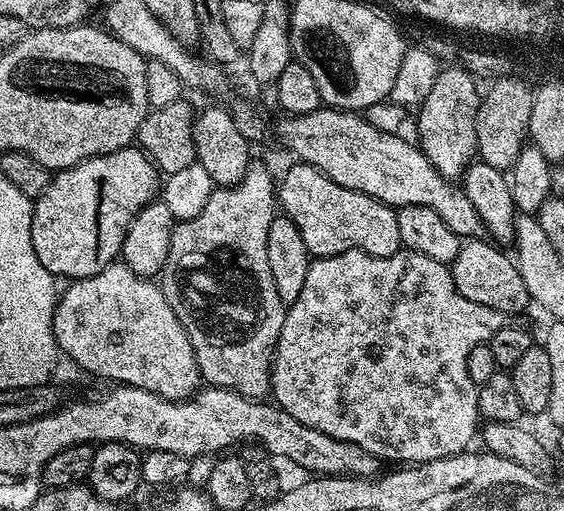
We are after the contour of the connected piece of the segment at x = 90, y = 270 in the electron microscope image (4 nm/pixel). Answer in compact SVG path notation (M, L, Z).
M130 147L128 149L120 149L114 153L107 155L99 155L98 157L89 157L85 161L73 165L69 169L60 170L50 180L50 183L39 196L33 201L33 226L31 227L31 243L35 247L35 255L39 259L39 263L43 263L43 267L47 267L47 271L52 273L54 278L69 277L65 279L76 279L78 277L90 277L91 275L99 275L99 271L103 271L103 267L112 265L114 261L121 256L121 248L123 247L123 239L125 233L129 229L129 225L135 219L135 215L144 205L148 205L150 201L158 196L159 190L163 185L163 177L159 172L153 160L149 158L148 153L140 147Z

